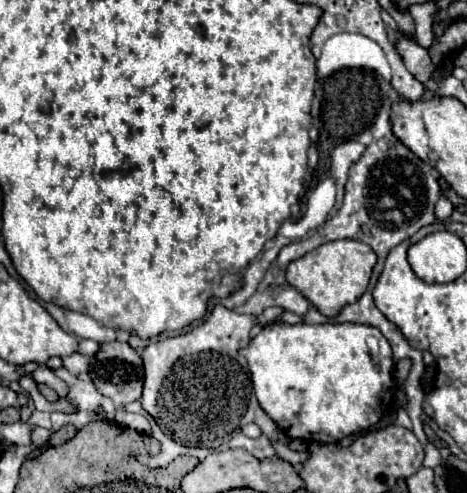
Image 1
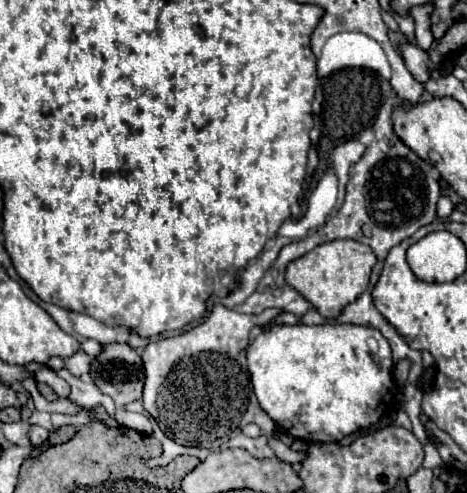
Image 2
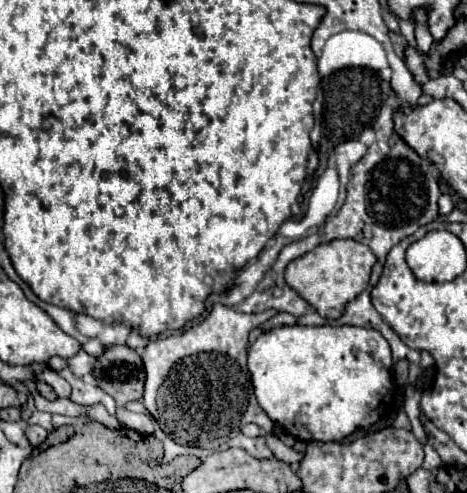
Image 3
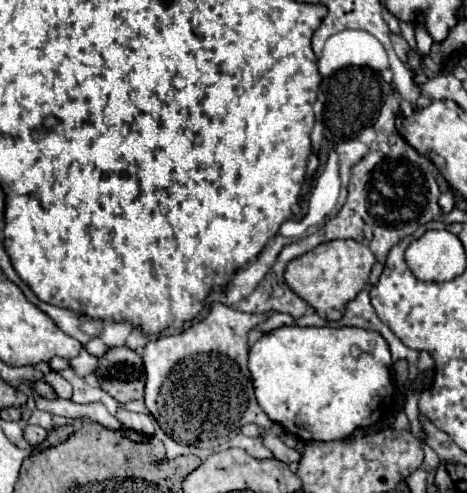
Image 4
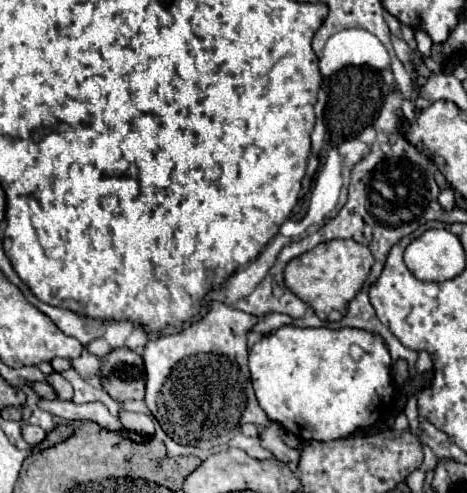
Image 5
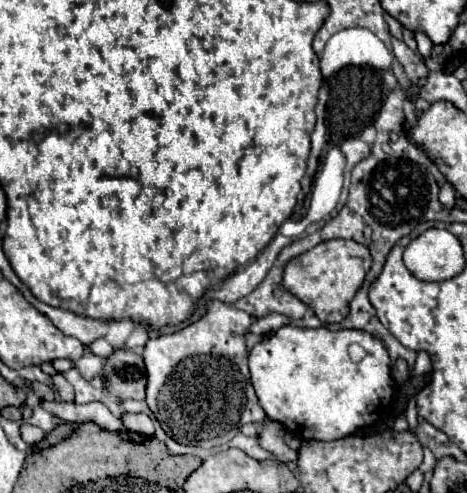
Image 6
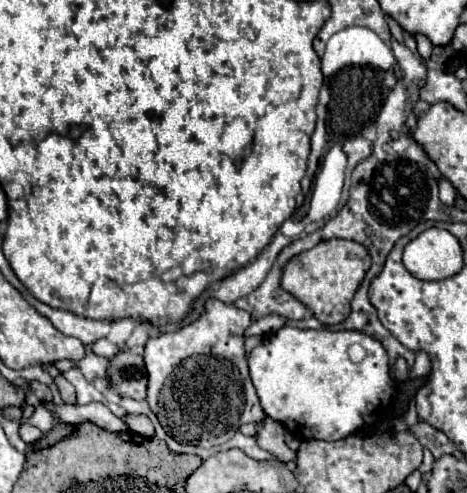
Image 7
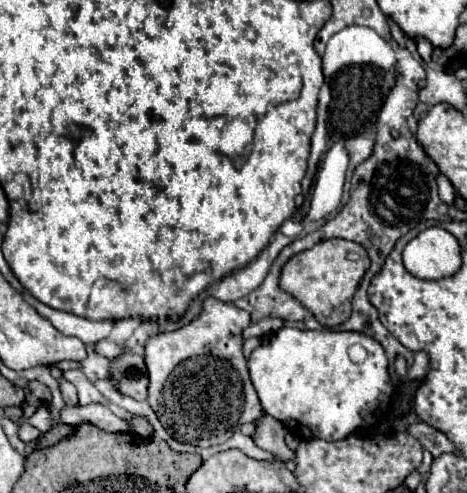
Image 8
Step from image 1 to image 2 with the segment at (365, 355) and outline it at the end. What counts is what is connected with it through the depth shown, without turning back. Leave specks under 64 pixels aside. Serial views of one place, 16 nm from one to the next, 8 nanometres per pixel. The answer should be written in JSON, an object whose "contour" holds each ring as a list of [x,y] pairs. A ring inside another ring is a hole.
{"contour":[[[274,324],[264,328],[244,350],[248,358],[250,378],[262,410],[292,438],[306,442],[340,442],[362,428],[370,428],[376,420],[374,410],[382,402],[382,390],[392,390],[392,350],[380,330],[356,324]],[[368,338],[378,340],[378,352],[372,354]]]}

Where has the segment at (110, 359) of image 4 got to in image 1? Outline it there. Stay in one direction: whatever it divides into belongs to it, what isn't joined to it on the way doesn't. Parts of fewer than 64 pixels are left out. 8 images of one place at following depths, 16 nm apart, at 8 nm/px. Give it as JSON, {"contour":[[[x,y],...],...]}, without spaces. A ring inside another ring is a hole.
{"contour":[[[102,342],[100,350],[90,362],[88,376],[92,378],[96,390],[104,396],[108,396],[116,408],[122,408],[134,400],[140,398],[142,394],[142,382],[144,382],[144,368],[142,368],[142,358],[136,354],[136,350],[128,342]]]}

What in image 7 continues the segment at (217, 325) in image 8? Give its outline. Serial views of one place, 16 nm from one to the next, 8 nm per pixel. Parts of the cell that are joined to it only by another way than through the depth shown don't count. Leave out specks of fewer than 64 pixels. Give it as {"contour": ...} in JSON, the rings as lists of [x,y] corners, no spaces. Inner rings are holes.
{"contour":[[[208,300],[206,312],[192,324],[172,334],[150,338],[144,350],[148,370],[146,402],[168,436],[180,444],[212,448],[228,442],[246,424],[262,424],[266,418],[250,382],[244,332],[252,316],[234,304]],[[188,358],[188,370],[176,370]]]}

